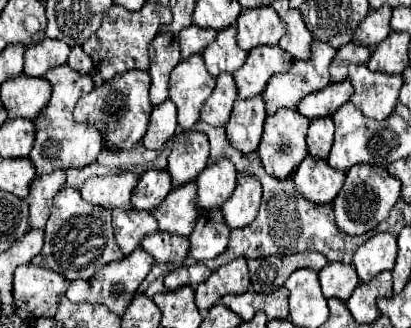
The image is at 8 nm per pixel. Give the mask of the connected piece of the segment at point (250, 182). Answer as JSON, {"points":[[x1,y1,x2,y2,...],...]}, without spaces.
{"points":[[252,175,240,177,234,195,222,205,226,225,230,229,240,229,244,225,250,225,256,219,260,199,262,199,260,181,256,181,256,177]]}

